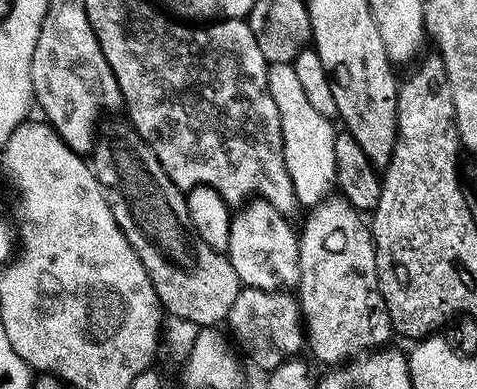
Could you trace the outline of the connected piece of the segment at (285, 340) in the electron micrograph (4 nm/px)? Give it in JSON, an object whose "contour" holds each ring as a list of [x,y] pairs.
{"contour":[[[241,288],[240,294],[230,307],[226,325],[232,328],[231,340],[245,358],[296,359],[301,356],[306,345],[306,330],[302,324],[302,314],[297,302],[293,298],[291,301],[282,291],[267,293],[261,289]]]}

